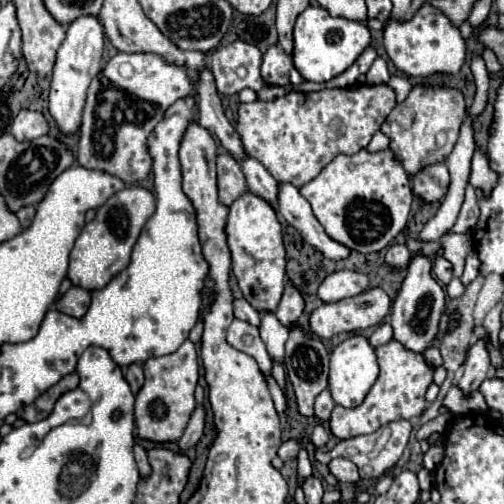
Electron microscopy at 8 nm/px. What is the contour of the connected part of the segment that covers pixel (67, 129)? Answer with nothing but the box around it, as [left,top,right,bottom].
[49,15,105,133]

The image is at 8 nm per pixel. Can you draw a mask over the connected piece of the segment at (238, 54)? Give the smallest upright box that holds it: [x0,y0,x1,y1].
[209,41,265,95]

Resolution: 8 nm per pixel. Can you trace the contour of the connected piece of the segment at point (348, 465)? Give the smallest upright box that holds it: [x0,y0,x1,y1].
[329,459,361,483]

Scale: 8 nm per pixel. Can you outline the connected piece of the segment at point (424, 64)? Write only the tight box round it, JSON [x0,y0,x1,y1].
[385,3,465,77]

